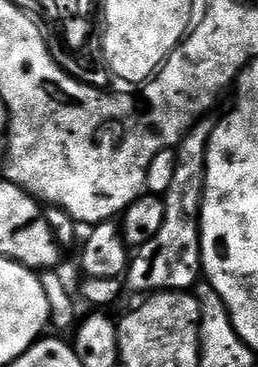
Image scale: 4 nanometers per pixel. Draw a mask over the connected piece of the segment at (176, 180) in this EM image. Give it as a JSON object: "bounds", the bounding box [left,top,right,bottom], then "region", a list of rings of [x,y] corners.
{"bounds":[124,118,215,294],"region":[[[203,118],[186,131],[186,137],[180,141],[174,152],[176,158],[176,170],[172,173],[172,182],[168,190],[162,193],[164,202],[164,223],[160,230],[156,230],[153,238],[148,238],[129,257],[129,265],[124,275],[124,284],[127,289],[141,294],[153,294],[155,292],[185,292],[193,289],[199,283],[203,275],[202,270],[202,230],[200,221],[202,218],[202,195],[204,194],[204,182],[206,181],[206,155],[208,154],[208,142],[214,133],[215,121]]]}

